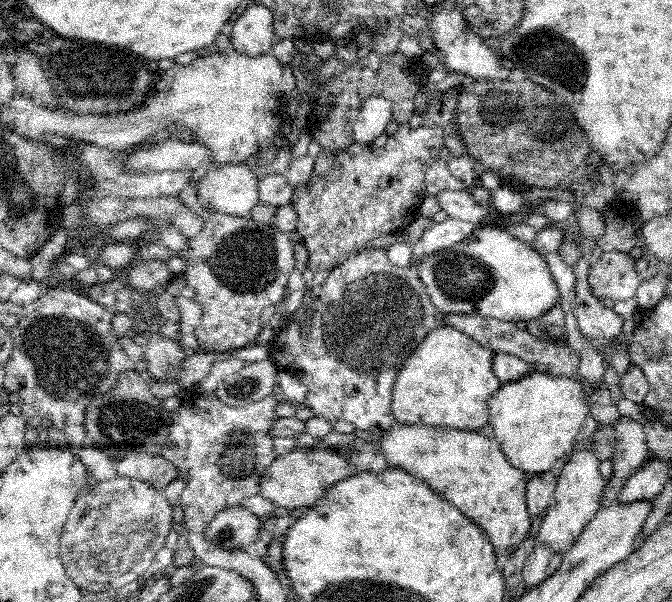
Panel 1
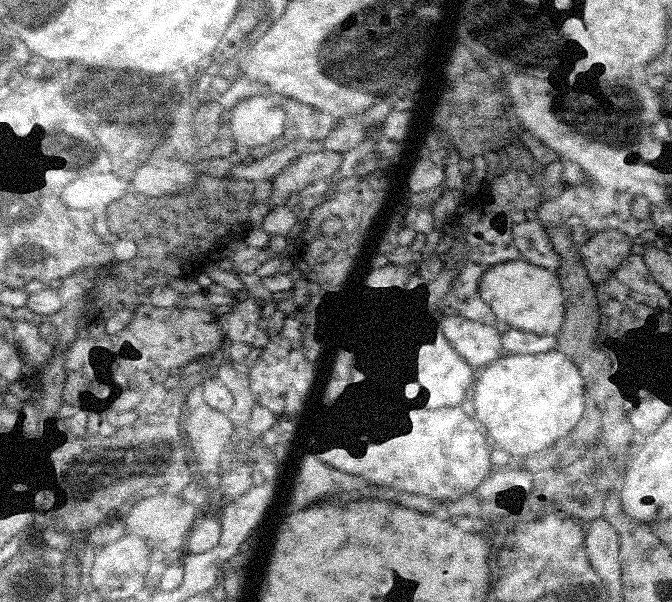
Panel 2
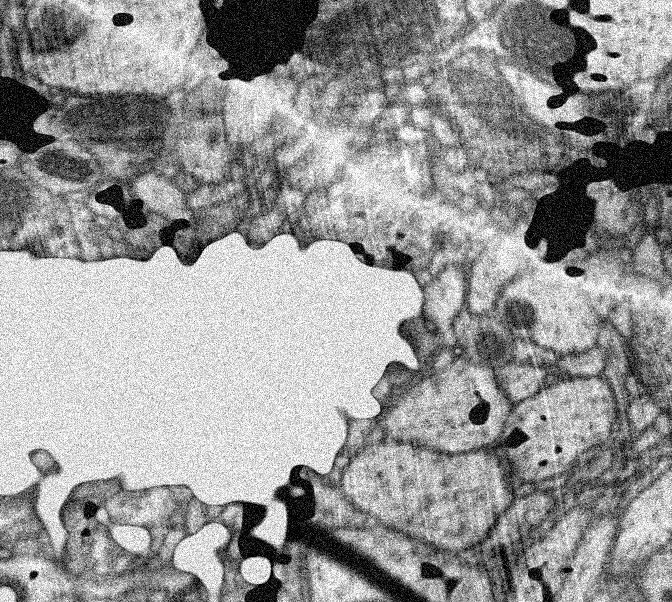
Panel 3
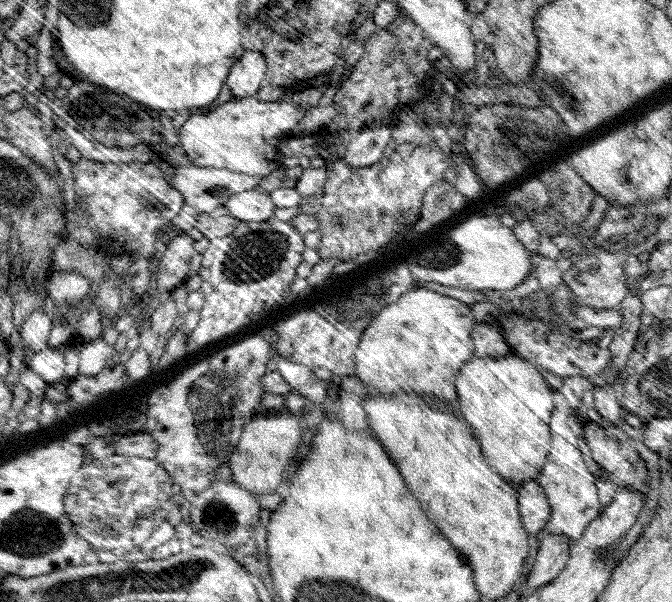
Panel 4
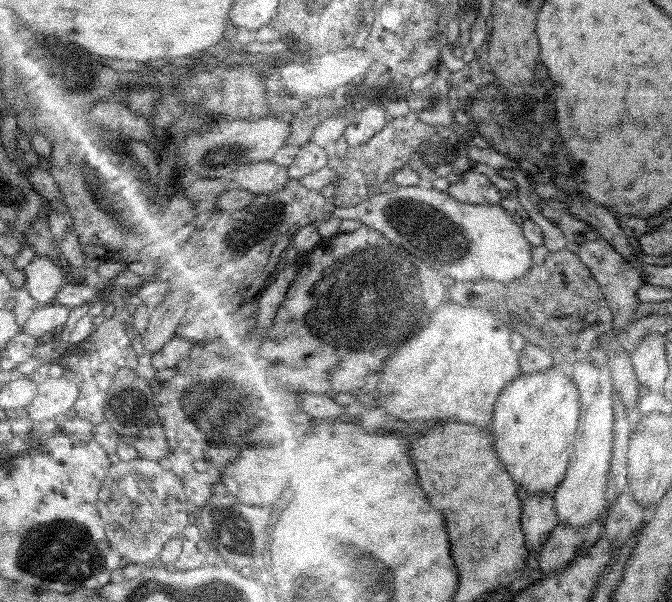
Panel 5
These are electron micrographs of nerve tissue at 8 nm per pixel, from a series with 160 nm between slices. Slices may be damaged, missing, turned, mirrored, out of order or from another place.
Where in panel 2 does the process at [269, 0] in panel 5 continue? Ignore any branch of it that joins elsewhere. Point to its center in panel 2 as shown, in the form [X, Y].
[256, 121]

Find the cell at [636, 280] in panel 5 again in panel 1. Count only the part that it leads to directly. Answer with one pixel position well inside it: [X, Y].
[616, 276]

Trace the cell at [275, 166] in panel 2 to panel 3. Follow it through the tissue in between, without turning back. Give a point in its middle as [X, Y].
[206, 196]

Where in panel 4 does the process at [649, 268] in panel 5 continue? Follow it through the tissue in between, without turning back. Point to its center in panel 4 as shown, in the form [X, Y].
[660, 302]

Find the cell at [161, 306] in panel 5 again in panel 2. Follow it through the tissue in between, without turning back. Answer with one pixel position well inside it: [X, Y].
[210, 430]

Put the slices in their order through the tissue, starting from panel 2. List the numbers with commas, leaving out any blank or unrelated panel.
2, 3, 1, 4, 5

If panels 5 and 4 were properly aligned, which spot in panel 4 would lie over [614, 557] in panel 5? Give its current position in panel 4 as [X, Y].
[620, 537]

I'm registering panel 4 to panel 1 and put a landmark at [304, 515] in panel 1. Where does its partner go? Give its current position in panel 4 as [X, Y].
[288, 512]

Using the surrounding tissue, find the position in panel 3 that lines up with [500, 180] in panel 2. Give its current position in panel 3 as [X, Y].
[506, 181]

